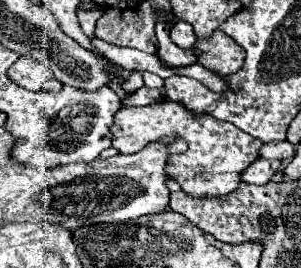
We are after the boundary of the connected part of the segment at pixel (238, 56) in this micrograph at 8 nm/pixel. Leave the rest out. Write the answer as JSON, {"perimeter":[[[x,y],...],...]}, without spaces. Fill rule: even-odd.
{"perimeter":[[[215,31],[215,35],[209,39],[199,39],[195,47],[201,51],[197,61],[219,75],[231,75],[233,71],[239,71],[245,59],[245,51],[241,51],[241,47],[237,47],[223,31]]]}

